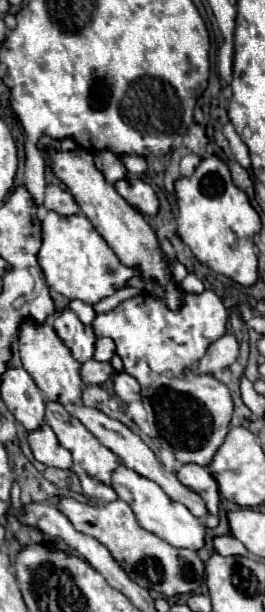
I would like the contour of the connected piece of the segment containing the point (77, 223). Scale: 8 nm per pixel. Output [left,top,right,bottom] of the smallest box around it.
[37,211,139,305]

